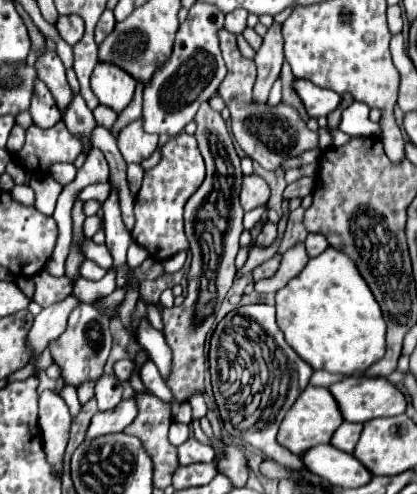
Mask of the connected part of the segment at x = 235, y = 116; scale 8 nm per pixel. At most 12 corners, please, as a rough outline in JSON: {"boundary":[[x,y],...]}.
{"boundary":[[221,29],[219,95],[233,135],[267,171],[319,145],[291,105],[253,103],[255,63]]}

